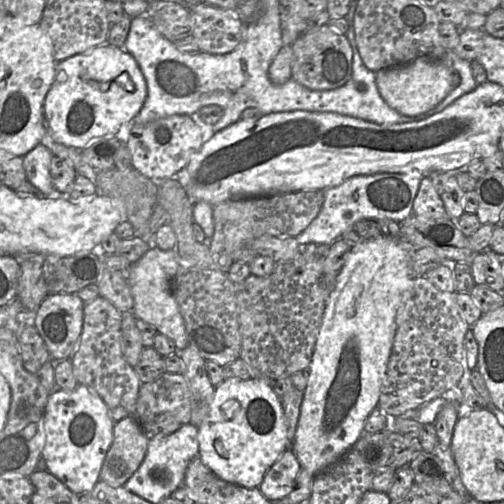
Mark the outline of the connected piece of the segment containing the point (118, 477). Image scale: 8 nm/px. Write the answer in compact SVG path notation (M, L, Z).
M133 415L115 422L113 442L100 471L100 481L123 486L141 465L148 448L147 434Z

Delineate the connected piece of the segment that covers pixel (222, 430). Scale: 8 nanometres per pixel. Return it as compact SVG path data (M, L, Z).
M228 378L218 385L197 437L202 462L220 479L245 488L258 488L265 473L289 448L281 399L269 384L256 378Z

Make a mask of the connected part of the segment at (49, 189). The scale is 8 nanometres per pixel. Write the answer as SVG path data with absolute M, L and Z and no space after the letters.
M42 143L36 145L23 156L23 166L29 183L38 188L47 198L60 198L68 194L60 194L53 186L50 175L52 152Z

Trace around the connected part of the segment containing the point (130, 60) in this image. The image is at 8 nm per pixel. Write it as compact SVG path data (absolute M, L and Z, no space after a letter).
M105 43L57 63L55 80L44 100L44 121L58 143L83 150L103 136L115 136L123 124L133 123L146 96L146 80L134 57L123 47Z

